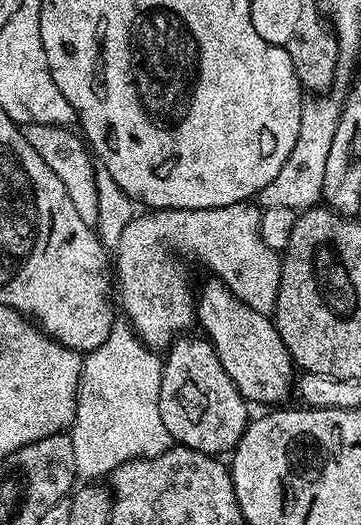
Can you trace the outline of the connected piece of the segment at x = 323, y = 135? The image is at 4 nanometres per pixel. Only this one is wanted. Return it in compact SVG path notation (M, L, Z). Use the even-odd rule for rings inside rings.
M320 93L304 103L302 117L298 125L298 141L294 141L294 149L290 149L290 157L286 157L286 165L278 169L278 177L266 185L258 196L261 208L283 205L286 209L297 213L315 207L321 202L322 173L326 173L326 156L330 153L330 145L334 141L334 129L338 129L341 96L333 93Z

